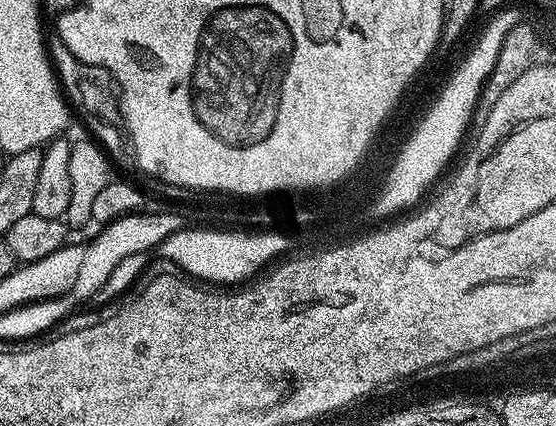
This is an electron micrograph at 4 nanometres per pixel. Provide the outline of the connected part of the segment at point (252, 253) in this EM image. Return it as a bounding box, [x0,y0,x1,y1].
[160,229,293,287]

